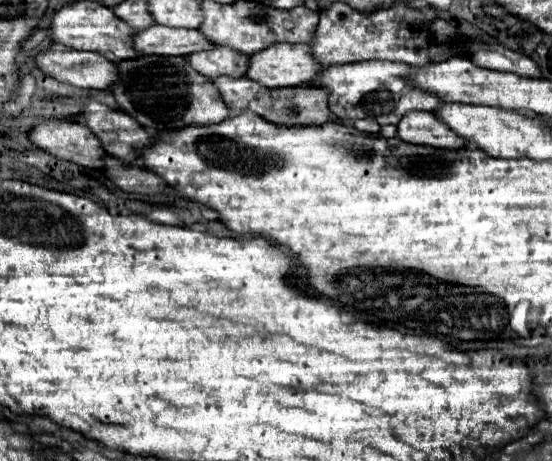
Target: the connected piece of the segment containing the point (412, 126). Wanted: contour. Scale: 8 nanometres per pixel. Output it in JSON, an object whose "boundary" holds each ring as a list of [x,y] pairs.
{"boundary":[[[408,112],[398,124],[398,136],[410,144],[422,144],[432,148],[460,150],[466,146],[464,138],[458,138],[438,116],[432,112]]]}

